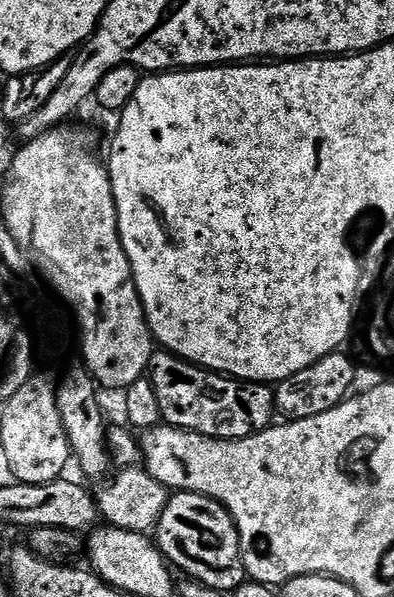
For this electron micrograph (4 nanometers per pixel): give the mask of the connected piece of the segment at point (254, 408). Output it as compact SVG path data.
M158 350L150 357L148 379L160 401L163 421L169 427L183 428L217 440L239 440L271 427L276 420L274 388L211 372L173 352Z

